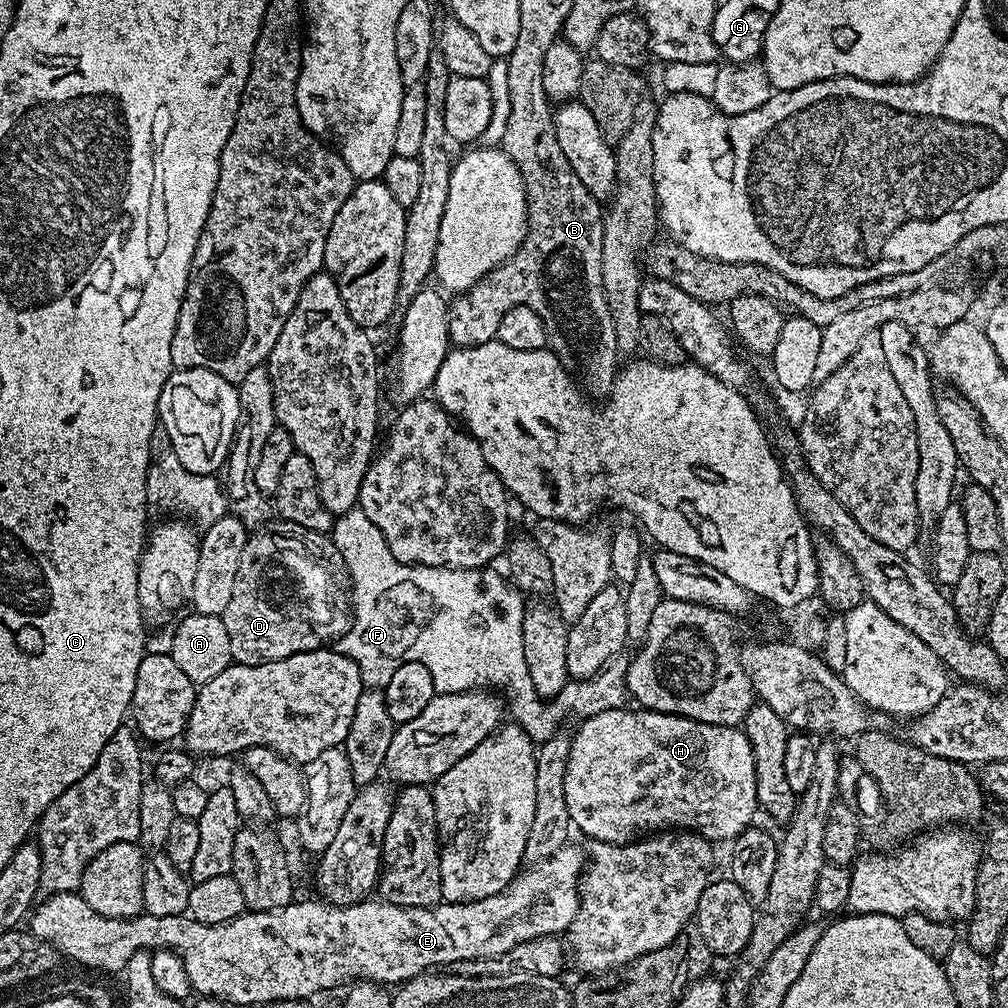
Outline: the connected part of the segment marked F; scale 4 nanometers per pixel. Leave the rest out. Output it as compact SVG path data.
M359 506L351 508L350 511L335 517L330 539L336 543L336 552L344 559L344 568L348 571L349 578L352 579L352 625L349 626L348 633L341 638L340 644L338 644L338 651L343 656L348 656L354 661L360 671L362 682L369 689L383 689L384 684L390 682L390 674L394 674L394 670L398 670L398 666L402 666L406 662L422 662L422 666L426 666L426 670L430 670L430 678L434 678L434 690L437 694L458 694L459 692L500 690L496 688L504 688L502 696L506 701L507 707L510 709L511 719L519 724L529 738L537 745L544 744L550 737L559 733L562 728L560 723L562 723L571 712L576 715L576 718L583 718L586 716L593 716L594 714L602 714L602 710L622 708L629 703L629 657L624 654L617 656L615 660L611 660L610 663L604 667L604 671L601 672L599 676L592 677L591 680L577 680L574 686L565 686L557 696L548 699L538 695L534 690L534 682L530 682L530 670L526 670L526 654L522 654L522 622L524 621L524 613L526 611L526 603L524 604L524 601L526 601L525 597L519 589L513 587L503 576L504 581L503 578L495 572L495 567L431 568L430 566L422 566L421 564L403 564L402 562L398 562L398 558L394 558L394 554L390 554L390 546L386 546L386 538L382 538L382 530L378 530L378 526L374 526L374 522L370 522L370 518L366 518L366 514Z

